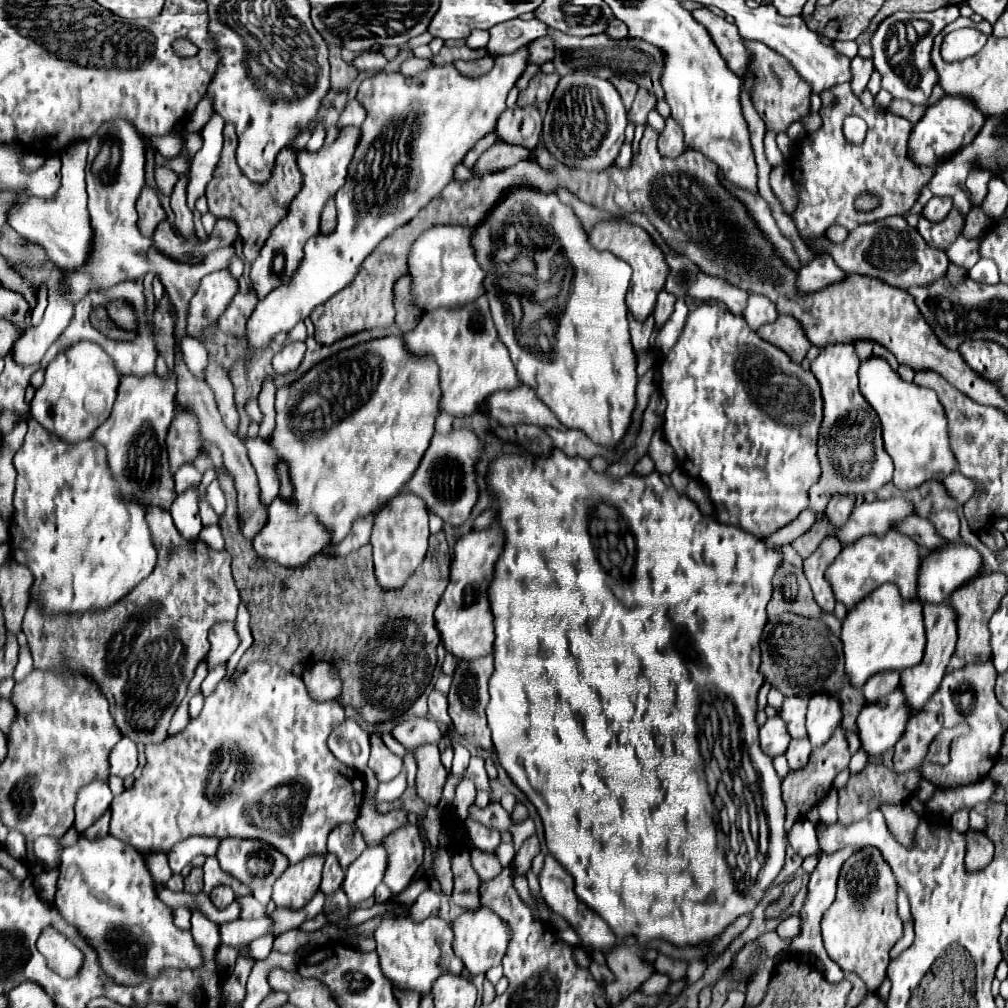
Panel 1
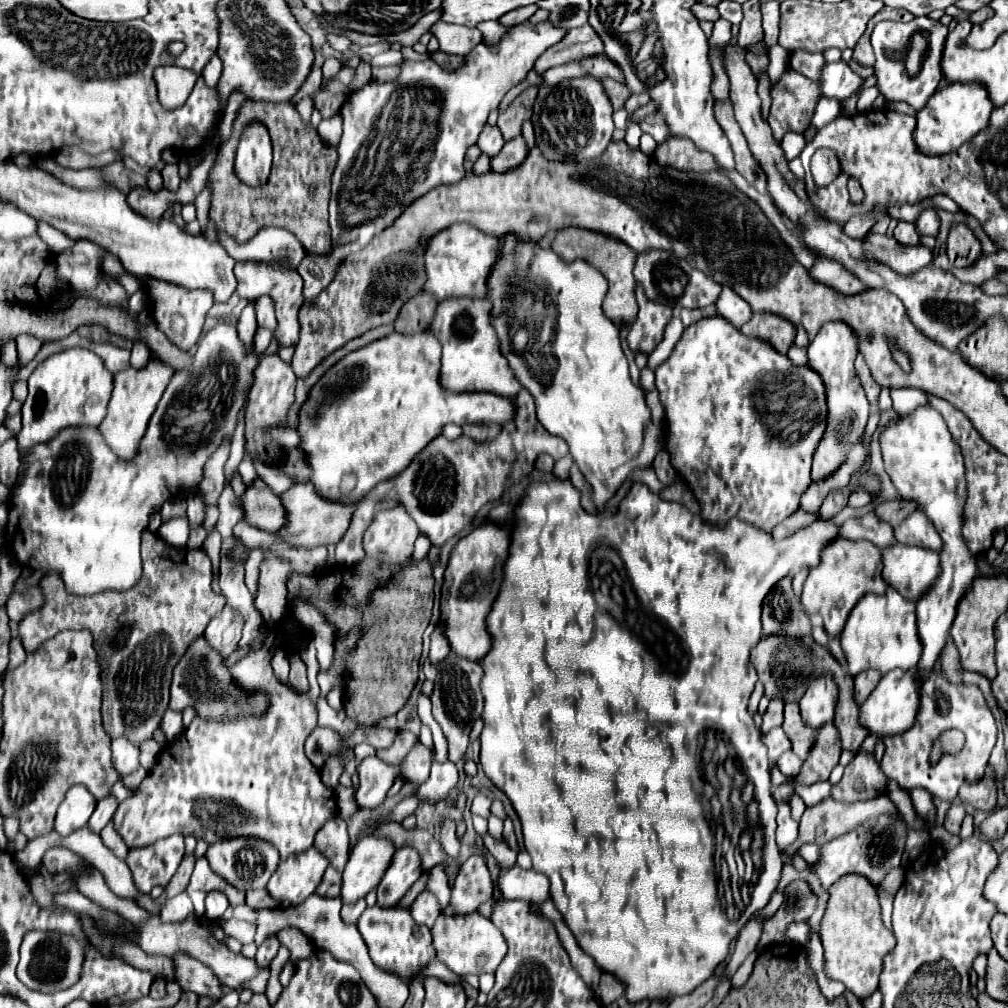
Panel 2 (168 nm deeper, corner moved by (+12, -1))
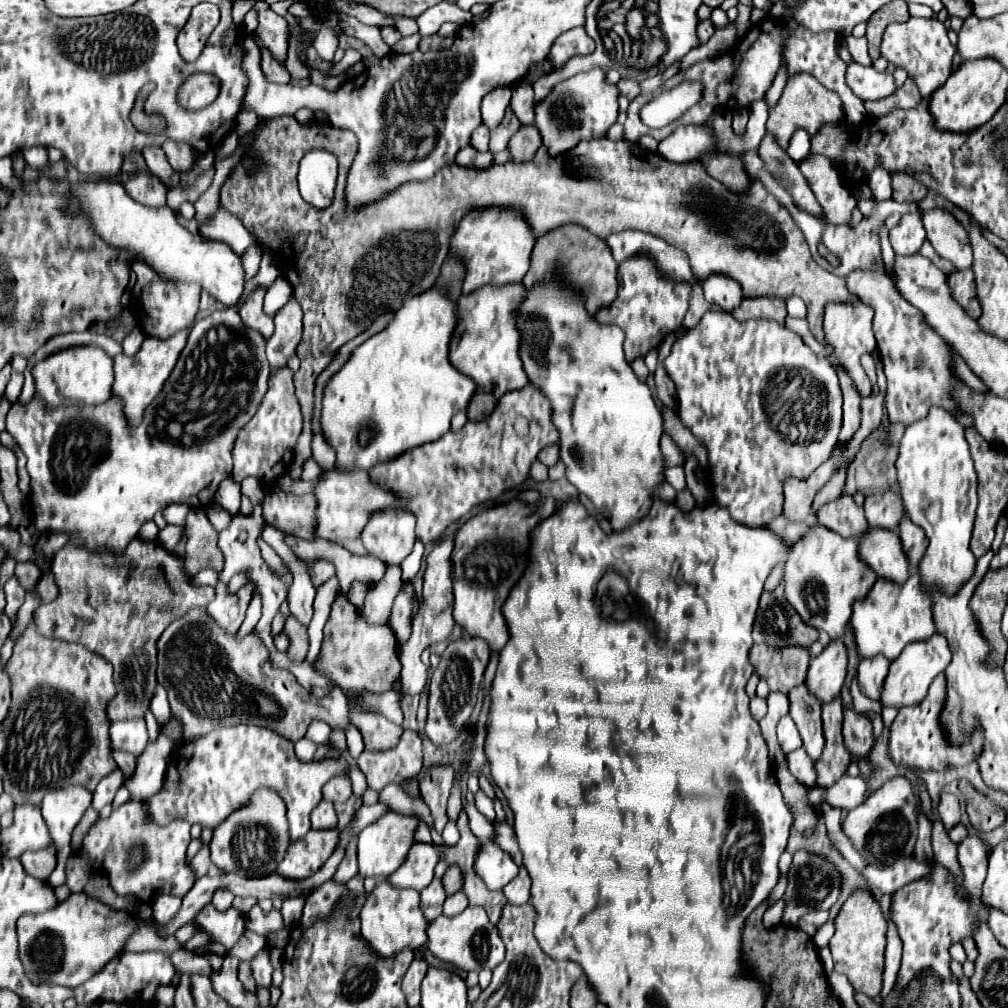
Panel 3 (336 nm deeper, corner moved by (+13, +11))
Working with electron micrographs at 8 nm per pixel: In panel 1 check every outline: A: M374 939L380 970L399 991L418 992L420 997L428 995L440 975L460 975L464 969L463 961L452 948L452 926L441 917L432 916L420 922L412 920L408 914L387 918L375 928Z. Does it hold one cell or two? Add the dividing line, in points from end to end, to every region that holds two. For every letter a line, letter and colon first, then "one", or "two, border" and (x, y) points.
A: one

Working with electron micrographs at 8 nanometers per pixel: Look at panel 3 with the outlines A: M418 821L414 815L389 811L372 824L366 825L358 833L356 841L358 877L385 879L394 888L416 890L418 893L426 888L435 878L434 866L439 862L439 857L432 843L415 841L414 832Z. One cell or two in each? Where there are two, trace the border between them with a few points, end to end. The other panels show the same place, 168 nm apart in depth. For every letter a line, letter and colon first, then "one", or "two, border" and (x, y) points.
A: two, border (415, 841), (406, 852), (401, 864), (384, 878)

